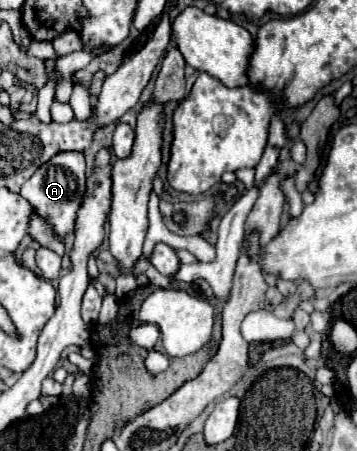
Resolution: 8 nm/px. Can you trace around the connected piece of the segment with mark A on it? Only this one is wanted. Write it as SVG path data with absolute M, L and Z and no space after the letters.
M59 152L47 164L39 166L37 172L21 186L21 196L31 202L35 212L39 212L39 216L45 218L45 222L63 243L67 234L75 232L75 212L79 212L83 192L87 190L85 168L87 166L83 152Z

